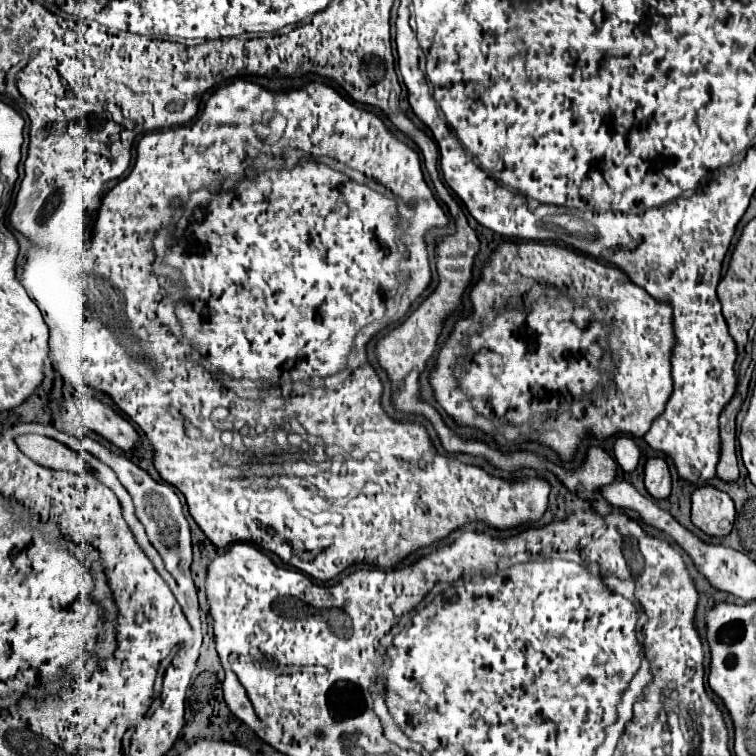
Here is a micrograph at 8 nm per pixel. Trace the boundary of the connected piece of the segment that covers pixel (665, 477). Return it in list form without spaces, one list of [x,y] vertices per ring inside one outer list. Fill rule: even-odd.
[[[649,458],[645,464],[645,488],[653,498],[667,498],[671,492],[671,474],[663,458]]]

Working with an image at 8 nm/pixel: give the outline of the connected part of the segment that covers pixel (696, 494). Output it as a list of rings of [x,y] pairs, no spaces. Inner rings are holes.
[[[715,486],[695,488],[691,494],[691,522],[709,536],[727,536],[733,528],[735,506],[727,492]]]

